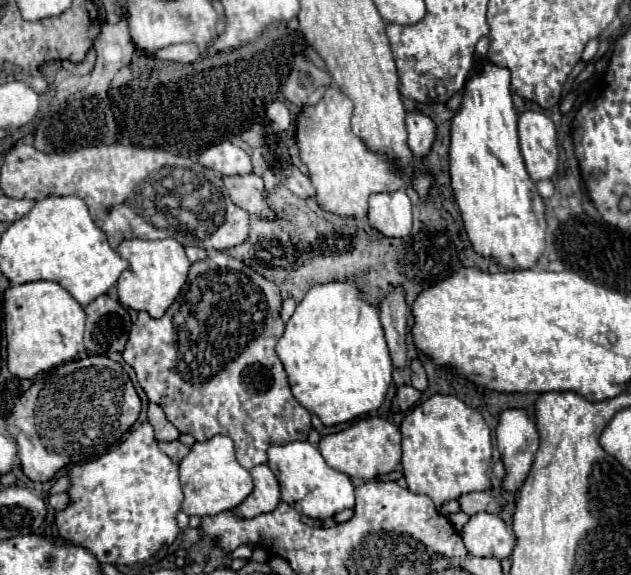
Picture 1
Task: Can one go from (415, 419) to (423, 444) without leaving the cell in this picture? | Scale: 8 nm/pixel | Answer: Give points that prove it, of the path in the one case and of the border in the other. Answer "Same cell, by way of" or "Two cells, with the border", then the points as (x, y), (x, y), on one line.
Same cell, by way of (432, 443)

